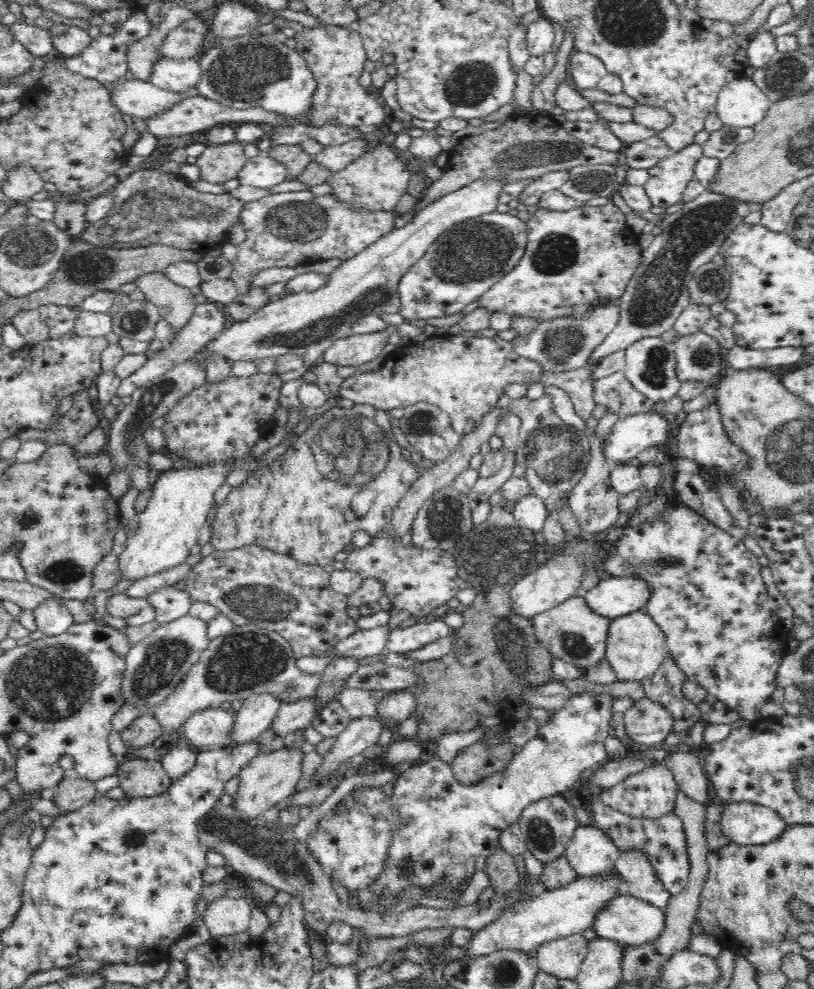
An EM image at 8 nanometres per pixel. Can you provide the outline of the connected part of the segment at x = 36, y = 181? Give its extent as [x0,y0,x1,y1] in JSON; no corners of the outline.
[2,167,44,204]

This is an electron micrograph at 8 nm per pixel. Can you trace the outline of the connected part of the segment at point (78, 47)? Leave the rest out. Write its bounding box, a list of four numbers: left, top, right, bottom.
[49,23,92,58]

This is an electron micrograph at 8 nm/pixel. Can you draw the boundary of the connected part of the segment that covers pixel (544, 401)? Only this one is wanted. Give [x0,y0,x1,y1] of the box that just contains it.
[496,393,591,548]

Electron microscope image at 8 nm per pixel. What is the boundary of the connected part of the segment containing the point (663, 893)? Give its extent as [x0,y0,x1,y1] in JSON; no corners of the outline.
[615,849,671,909]

